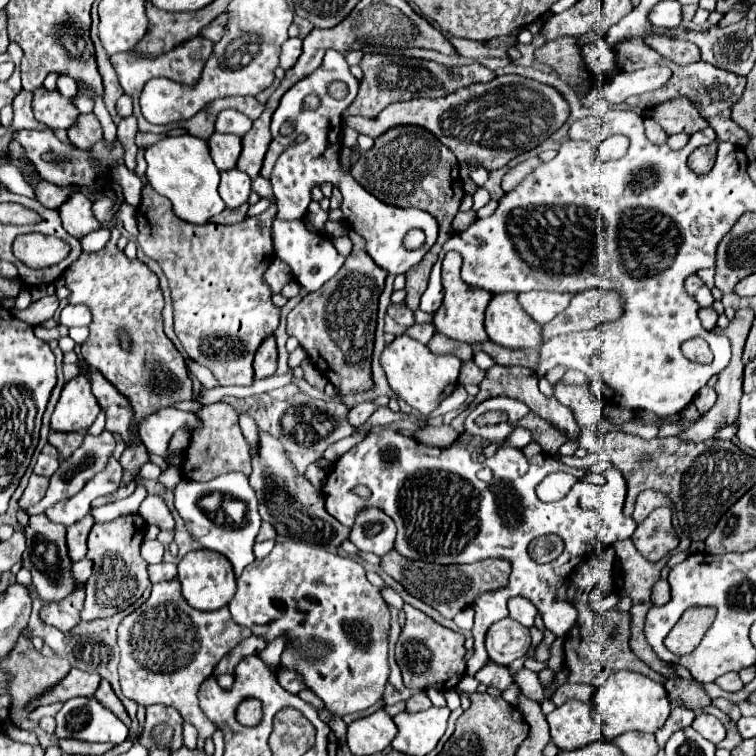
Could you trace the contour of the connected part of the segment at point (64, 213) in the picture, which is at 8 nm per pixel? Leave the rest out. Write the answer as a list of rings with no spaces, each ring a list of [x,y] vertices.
[[[78,192],[74,194],[74,198],[70,198],[70,202],[66,202],[66,206],[62,206],[62,210],[58,210],[62,218],[62,226],[70,236],[84,238],[92,230],[100,228],[100,222],[92,214],[90,206],[92,202],[82,192]]]

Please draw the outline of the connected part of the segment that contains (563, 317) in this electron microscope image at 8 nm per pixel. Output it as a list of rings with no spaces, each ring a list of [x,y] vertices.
[[[584,290],[572,296],[570,306],[544,324],[544,340],[576,330],[590,330],[606,322],[614,322],[624,314],[618,290]]]

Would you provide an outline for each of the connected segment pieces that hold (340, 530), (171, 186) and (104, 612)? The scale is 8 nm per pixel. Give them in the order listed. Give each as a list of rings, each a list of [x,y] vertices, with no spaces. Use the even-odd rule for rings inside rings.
[[[260,434],[260,452],[252,458],[252,474],[250,486],[254,486],[260,502],[260,516],[264,522],[270,522],[278,536],[338,548],[344,540],[350,538],[350,528],[342,526],[338,520],[326,514],[322,492],[316,490],[302,474],[298,474],[292,464],[286,460],[282,446],[278,446],[276,438],[270,434]]]
[[[190,134],[182,136],[168,136],[154,146],[150,146],[144,154],[148,162],[146,170],[146,180],[148,184],[162,196],[166,196],[178,218],[202,226],[210,222],[212,216],[220,214],[224,210],[224,202],[218,196],[218,182],[220,182],[220,172],[214,166],[208,150],[208,142]]]
[[[138,514],[120,516],[112,522],[94,524],[88,536],[88,558],[94,562],[92,576],[86,582],[86,604],[82,610],[84,620],[98,620],[118,614],[140,600],[144,590],[150,586],[146,574],[146,562],[140,556],[140,542],[144,538],[146,522]]]

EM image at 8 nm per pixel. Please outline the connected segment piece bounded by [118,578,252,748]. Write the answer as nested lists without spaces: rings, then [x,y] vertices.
[[[178,578],[152,584],[150,598],[128,614],[118,628],[122,692],[144,706],[166,704],[176,708],[198,730],[198,748],[204,748],[204,740],[214,734],[216,726],[204,716],[198,704],[198,688],[212,676],[220,658],[250,634],[248,628],[232,620],[226,606],[214,612],[192,608],[180,592]]]

